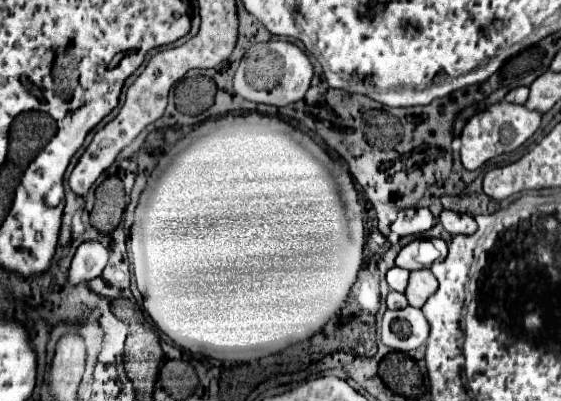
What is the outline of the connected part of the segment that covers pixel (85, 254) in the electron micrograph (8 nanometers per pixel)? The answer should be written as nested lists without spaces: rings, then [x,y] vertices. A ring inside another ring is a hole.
[[[83,241],[73,255],[71,269],[69,269],[69,281],[77,285],[77,283],[87,283],[99,277],[107,265],[107,259],[109,259],[109,251],[103,243]]]

